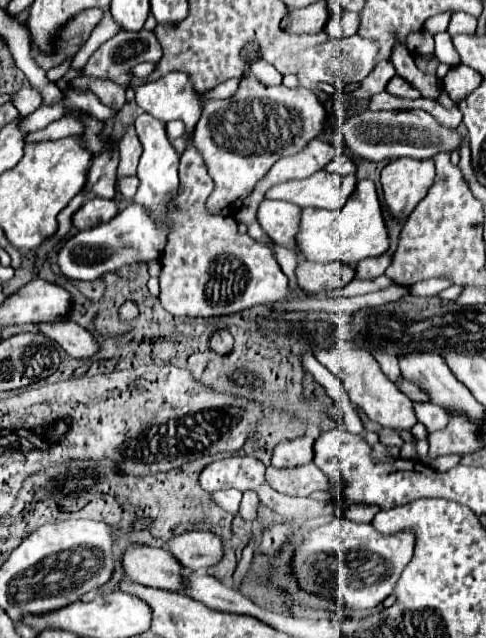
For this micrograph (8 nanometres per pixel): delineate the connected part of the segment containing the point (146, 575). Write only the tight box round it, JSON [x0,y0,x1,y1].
[123,545,185,591]

